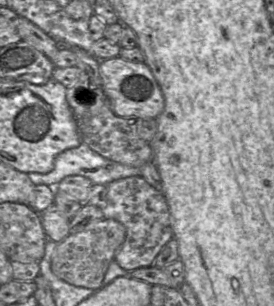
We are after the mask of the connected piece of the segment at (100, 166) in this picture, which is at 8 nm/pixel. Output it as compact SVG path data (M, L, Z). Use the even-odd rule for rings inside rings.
M81 143L76 148L58 154L54 160L54 168L49 173L29 173L28 176L35 185L55 188L68 176L83 176L93 185L108 185L119 179L140 176L140 173L138 168L108 160Z

